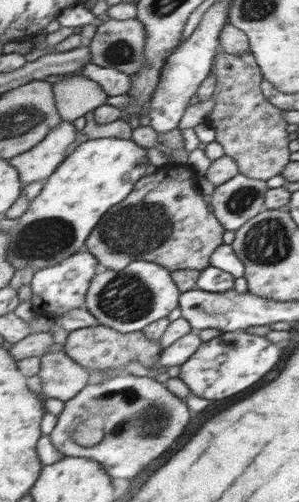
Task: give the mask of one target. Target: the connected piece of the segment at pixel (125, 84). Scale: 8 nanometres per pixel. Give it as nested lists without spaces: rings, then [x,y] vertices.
[[[90,63],[81,71],[82,75],[99,82],[110,96],[128,95],[132,90],[133,75],[124,74],[120,69],[104,68]]]

